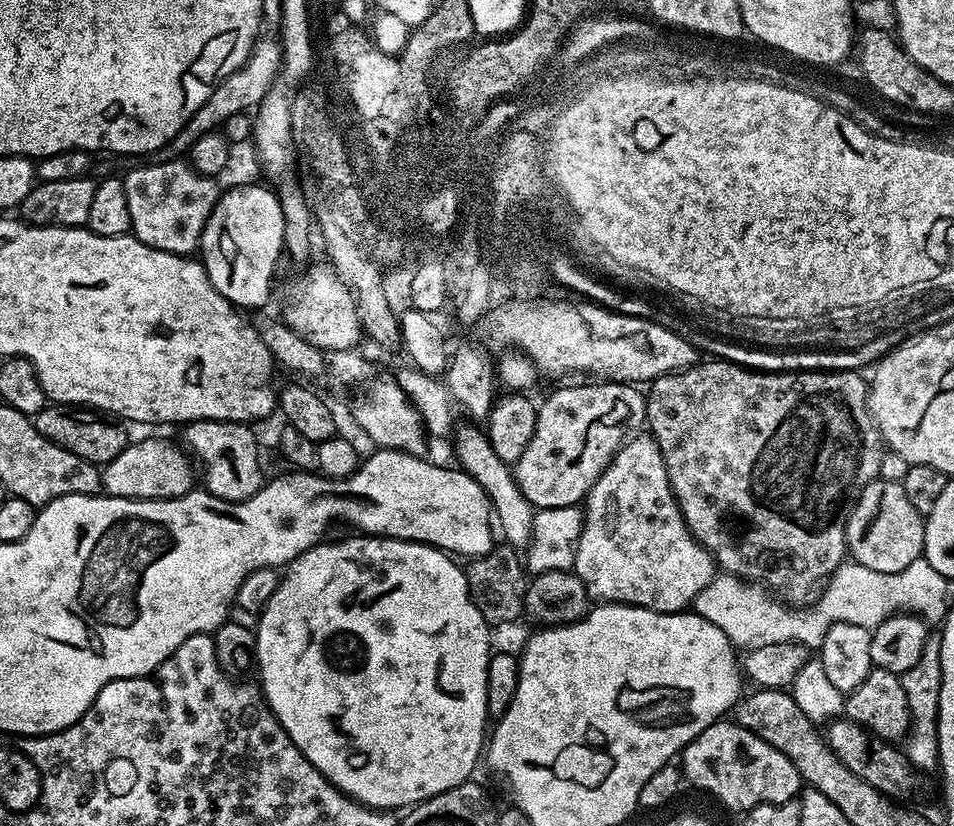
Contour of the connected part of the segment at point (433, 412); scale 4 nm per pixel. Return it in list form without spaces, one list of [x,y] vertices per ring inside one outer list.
[[[468,342],[453,349],[445,371],[444,379],[446,378],[450,392],[441,379],[427,375],[415,366],[407,367],[395,371],[396,381],[418,410],[421,420],[424,421],[425,429],[431,437],[433,435],[436,438],[444,438],[448,434],[450,436],[455,429],[451,396],[476,420],[479,420],[478,418],[485,419],[495,403],[496,390],[494,390],[494,386],[496,387],[496,380],[493,365],[490,360],[488,362],[478,347]]]

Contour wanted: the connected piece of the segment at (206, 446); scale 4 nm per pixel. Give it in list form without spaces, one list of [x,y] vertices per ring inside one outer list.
[[[194,420],[191,424],[183,425],[183,447],[197,461],[200,459],[204,463],[203,487],[219,500],[248,500],[258,494],[258,490],[266,483],[266,475],[260,469],[256,436],[248,428],[251,427],[247,423],[239,424],[229,420]]]

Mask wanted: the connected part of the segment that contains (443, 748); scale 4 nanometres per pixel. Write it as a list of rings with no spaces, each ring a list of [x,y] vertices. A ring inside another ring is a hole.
[[[352,534],[349,540],[336,540],[333,544],[321,542],[312,545],[305,550],[298,558],[294,558],[283,569],[280,577],[278,590],[274,590],[274,598],[264,607],[264,611],[259,613],[258,623],[255,631],[255,655],[254,664],[258,669],[260,667],[259,687],[262,689],[262,695],[267,703],[268,709],[278,718],[278,722],[286,730],[286,734],[302,750],[302,754],[312,763],[316,769],[331,782],[335,788],[339,788],[345,796],[351,796],[360,804],[368,808],[378,808],[381,810],[407,810],[424,800],[434,798],[446,790],[450,790],[459,784],[469,783],[473,779],[472,771],[476,768],[476,763],[481,763],[482,753],[486,748],[486,728],[484,732],[484,723],[490,720],[488,714],[488,699],[486,698],[486,674],[488,673],[488,658],[493,651],[492,644],[488,641],[488,631],[490,625],[480,612],[480,608],[472,600],[472,591],[468,589],[468,578],[463,567],[460,568],[455,559],[449,553],[443,552],[441,548],[433,548],[431,544],[420,544],[417,540],[392,540],[389,536],[369,536],[367,534]]]

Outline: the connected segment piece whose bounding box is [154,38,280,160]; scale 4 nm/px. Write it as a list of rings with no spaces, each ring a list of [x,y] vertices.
[[[276,38],[264,39],[257,39],[252,46],[252,53],[246,58],[244,65],[238,70],[234,70],[234,74],[225,78],[213,90],[210,98],[206,98],[206,102],[202,102],[202,106],[198,106],[198,110],[192,115],[190,122],[186,122],[186,126],[182,126],[182,130],[178,130],[174,139],[168,141],[163,148],[159,148],[154,153],[156,160],[175,160],[183,157],[204,135],[210,135],[223,129],[224,123],[230,118],[234,118],[234,114],[251,113],[259,108],[262,98],[266,98],[274,78],[280,72],[280,41]]]

